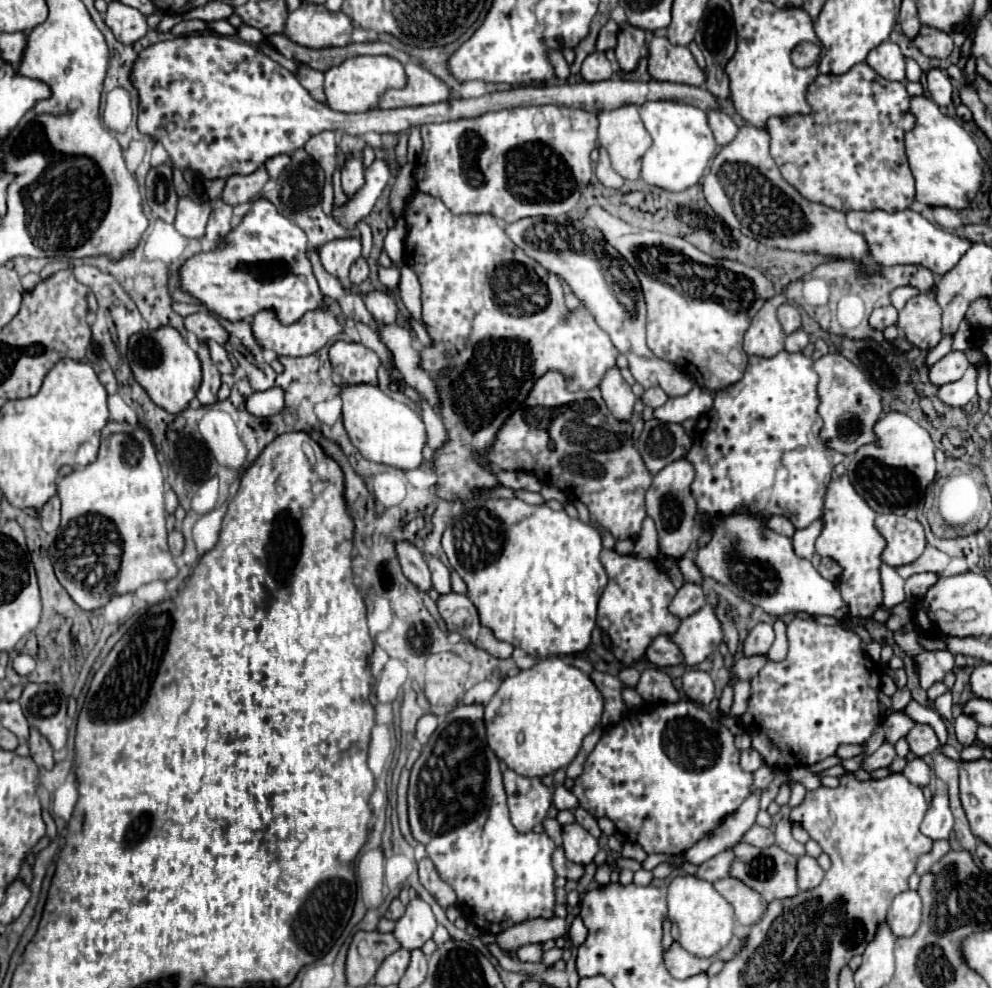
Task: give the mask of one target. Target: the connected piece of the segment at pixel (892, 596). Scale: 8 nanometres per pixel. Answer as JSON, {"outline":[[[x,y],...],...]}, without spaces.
{"outline":[[[881,565],[881,587],[883,587],[883,607],[891,609],[897,603],[905,601],[905,593],[903,593],[903,579],[895,573],[893,567],[889,565]]]}

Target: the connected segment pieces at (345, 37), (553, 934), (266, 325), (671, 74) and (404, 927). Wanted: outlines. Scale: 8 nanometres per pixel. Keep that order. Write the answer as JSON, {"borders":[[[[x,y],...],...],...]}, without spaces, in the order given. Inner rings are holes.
{"borders":[[[[309,3],[291,11],[285,23],[285,35],[309,49],[347,45],[351,31],[353,25],[345,13],[333,13],[325,5]]],[[[559,917],[527,919],[519,925],[513,925],[507,931],[499,933],[497,945],[503,951],[517,951],[519,947],[523,947],[527,943],[545,943],[549,939],[557,939],[557,937],[565,935],[565,931],[567,931],[567,925]]],[[[261,311],[253,317],[251,327],[253,327],[255,341],[263,349],[273,349],[277,355],[285,355],[285,357],[311,355],[311,353],[319,351],[329,339],[333,339],[335,335],[339,335],[343,331],[343,327],[337,323],[337,319],[331,311],[309,311],[299,321],[295,321],[293,325],[281,325],[275,319],[273,311]]],[[[653,37],[649,49],[649,73],[657,81],[673,81],[701,87],[707,81],[707,69],[701,69],[687,47],[671,45],[665,37]]],[[[417,897],[407,905],[405,915],[395,923],[393,935],[397,937],[403,949],[413,951],[413,949],[421,949],[423,943],[431,939],[435,927],[437,921],[431,907]]]]}

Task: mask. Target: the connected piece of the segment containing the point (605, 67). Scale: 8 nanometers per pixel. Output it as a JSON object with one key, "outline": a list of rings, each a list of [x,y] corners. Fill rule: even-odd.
{"outline":[[[593,53],[589,55],[585,61],[583,61],[583,67],[581,67],[581,75],[583,75],[583,81],[587,83],[597,83],[597,81],[605,81],[613,75],[613,69],[611,69],[611,63],[607,61],[605,53]]]}

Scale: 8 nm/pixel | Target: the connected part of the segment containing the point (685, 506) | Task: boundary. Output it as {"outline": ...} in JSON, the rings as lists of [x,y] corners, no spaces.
{"outline":[[[687,459],[673,461],[653,477],[653,483],[645,497],[647,515],[655,521],[655,527],[659,533],[659,551],[661,551],[661,555],[665,555],[673,561],[681,559],[695,545],[697,507],[695,507],[695,499],[689,489],[693,477],[695,477],[695,469]]]}

